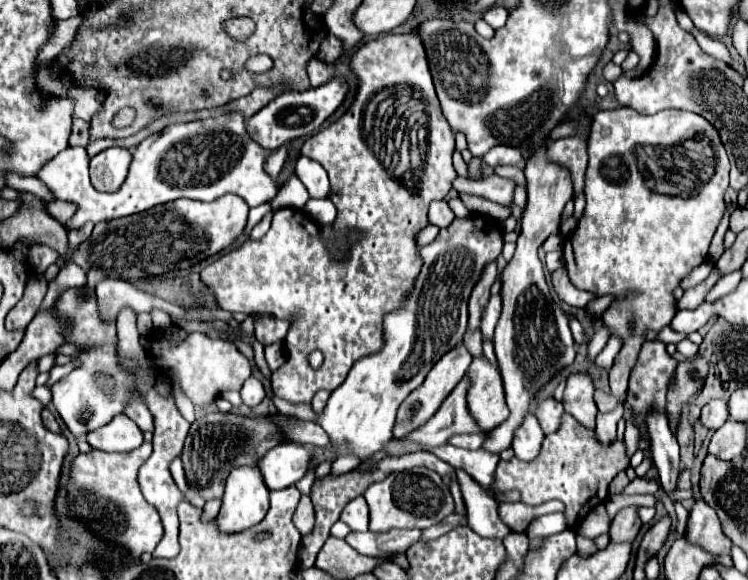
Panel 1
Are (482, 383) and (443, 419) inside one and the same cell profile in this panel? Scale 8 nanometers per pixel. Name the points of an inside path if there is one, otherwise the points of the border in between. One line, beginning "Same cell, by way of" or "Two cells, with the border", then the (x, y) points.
Two cells, with the border (467, 374), (472, 379), (472, 387), (467, 391), (466, 396), (467, 409), (469, 409), (471, 417), (477, 422), (482, 432)

